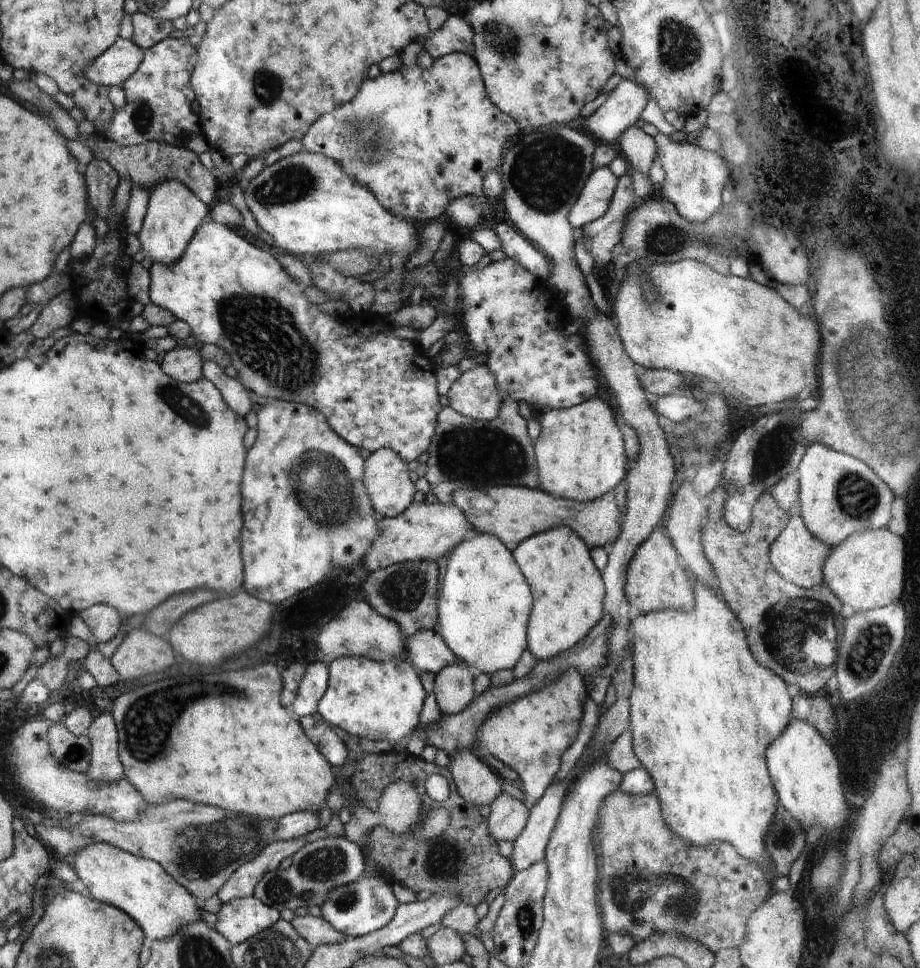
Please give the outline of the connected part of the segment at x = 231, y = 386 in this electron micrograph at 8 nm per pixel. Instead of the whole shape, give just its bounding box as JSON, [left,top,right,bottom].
[202,362,252,417]

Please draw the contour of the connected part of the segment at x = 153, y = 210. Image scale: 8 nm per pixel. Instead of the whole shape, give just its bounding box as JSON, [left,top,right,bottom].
[137,180,208,266]

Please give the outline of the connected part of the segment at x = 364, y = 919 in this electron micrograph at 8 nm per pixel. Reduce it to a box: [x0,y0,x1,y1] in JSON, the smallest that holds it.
[320,876,399,938]

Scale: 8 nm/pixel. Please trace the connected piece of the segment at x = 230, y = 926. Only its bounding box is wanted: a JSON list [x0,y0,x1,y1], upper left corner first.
[215,896,281,946]

